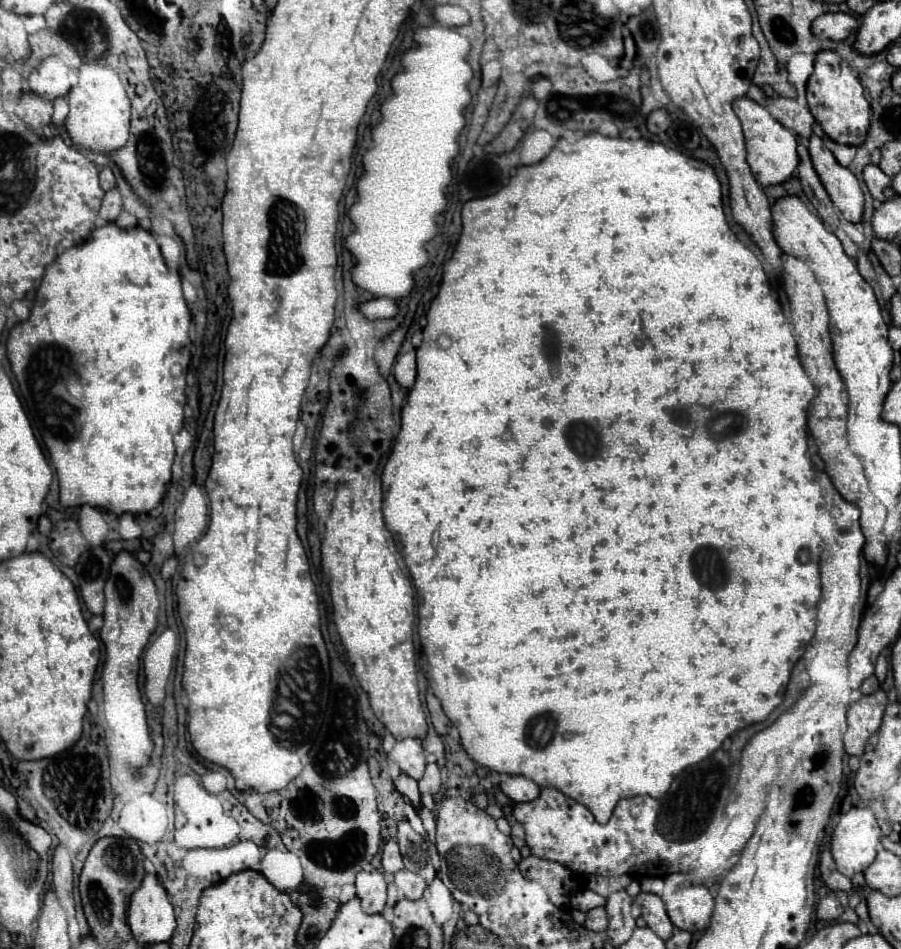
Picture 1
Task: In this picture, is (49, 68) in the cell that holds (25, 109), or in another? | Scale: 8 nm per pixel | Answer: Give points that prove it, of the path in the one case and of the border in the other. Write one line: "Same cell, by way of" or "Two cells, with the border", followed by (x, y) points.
Two cells, with the border (30, 91), (32, 91), (32, 93), (36, 93), (36, 95), (39, 95), (40, 97), (43, 97), (44, 99), (52, 101)

